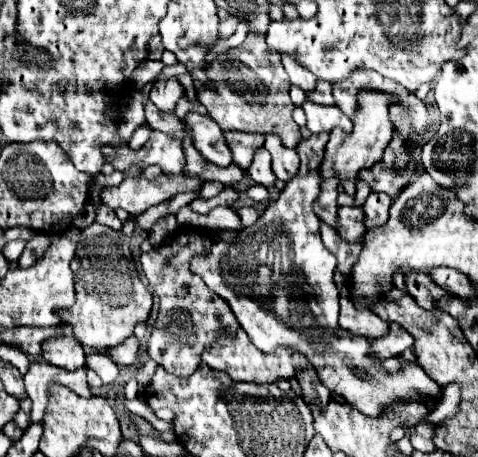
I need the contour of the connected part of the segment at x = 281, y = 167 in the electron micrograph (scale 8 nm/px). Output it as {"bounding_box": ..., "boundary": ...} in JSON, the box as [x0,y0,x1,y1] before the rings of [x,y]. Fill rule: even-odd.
{"bounding_box":[263,136,299,180],"boundary":[[[265,136],[263,144],[271,152],[271,170],[279,180],[291,180],[299,170],[299,154],[281,144],[279,136]]]}

